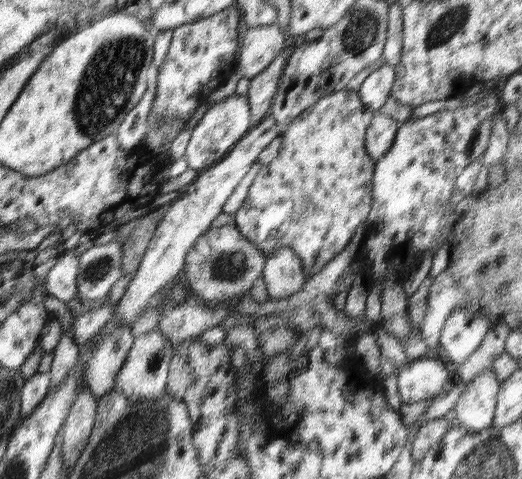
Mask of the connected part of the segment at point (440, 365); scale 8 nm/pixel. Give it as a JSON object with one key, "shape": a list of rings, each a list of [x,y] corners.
{"shape":[[[429,354],[398,369],[398,392],[401,402],[406,404],[443,394],[448,379],[454,379],[444,358],[436,354]]]}

